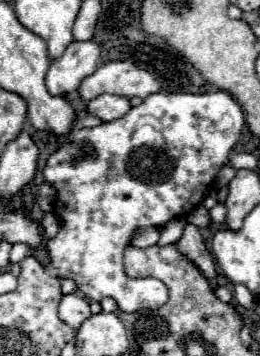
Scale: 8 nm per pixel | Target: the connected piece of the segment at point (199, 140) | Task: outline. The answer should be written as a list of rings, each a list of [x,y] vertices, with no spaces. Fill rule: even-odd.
[[[156,92],[156,94],[150,94],[148,98],[144,98],[144,102],[140,106],[134,106],[126,116],[118,118],[118,120],[112,120],[112,122],[104,122],[96,128],[82,128],[82,130],[72,130],[72,134],[68,138],[64,138],[64,146],[60,146],[48,160],[46,164],[46,170],[44,170],[44,178],[48,184],[52,184],[56,190],[58,190],[58,198],[56,198],[56,204],[54,204],[54,214],[62,220],[60,222],[60,230],[58,234],[48,240],[46,244],[46,250],[48,250],[48,256],[50,256],[50,266],[54,266],[58,270],[58,276],[60,278],[70,278],[78,284],[78,290],[92,298],[92,300],[102,300],[102,298],[114,298],[118,308],[122,312],[138,312],[142,308],[150,308],[150,310],[158,310],[160,306],[164,306],[168,302],[168,288],[156,280],[156,278],[128,278],[124,274],[124,264],[122,264],[122,252],[124,248],[130,244],[130,234],[136,230],[136,228],[144,228],[144,226],[154,226],[154,228],[162,228],[166,226],[172,218],[184,218],[188,216],[202,200],[204,196],[212,190],[214,186],[214,180],[216,180],[216,174],[220,172],[220,168],[224,166],[228,154],[232,152],[234,144],[238,142],[240,138],[240,132],[242,132],[242,126],[244,126],[244,114],[240,110],[240,106],[236,104],[236,100],[228,94],[228,92],[206,92],[206,94],[180,94],[180,92]],[[82,144],[90,144],[94,146],[96,150],[96,160],[82,160],[78,164],[72,164],[72,158],[78,154],[80,146]]]

